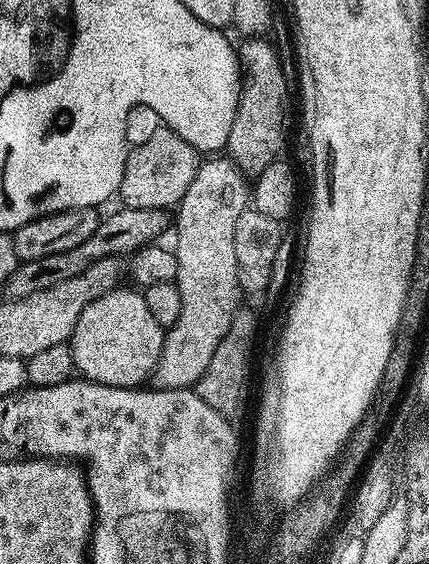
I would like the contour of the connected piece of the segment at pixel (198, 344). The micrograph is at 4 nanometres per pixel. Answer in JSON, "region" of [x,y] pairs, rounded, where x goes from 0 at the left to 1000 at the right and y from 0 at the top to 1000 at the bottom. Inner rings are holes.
{"region":[[[499,275],[487,282],[473,284],[457,303],[457,317],[448,317],[448,332],[438,332],[438,339],[429,339],[429,353],[410,365],[410,379],[415,378],[415,392],[410,385],[410,406],[415,399],[415,434],[410,433],[410,447],[415,452],[415,496],[410,504],[420,516],[420,566],[410,566],[410,573],[399,583],[385,585],[378,599],[378,628],[368,638],[368,649],[364,649],[354,663],[357,681],[366,684],[366,688],[441,690],[457,681],[466,672],[466,665],[476,665],[476,656],[485,651],[494,629],[503,629],[503,615],[513,615],[513,608],[522,601],[522,594],[531,587],[531,580],[541,573],[548,555],[557,550],[559,535],[555,535],[555,520],[559,521],[559,507],[555,504],[555,461],[550,459],[545,404],[559,388],[559,381],[576,369],[578,321],[564,301],[527,275]]]}

